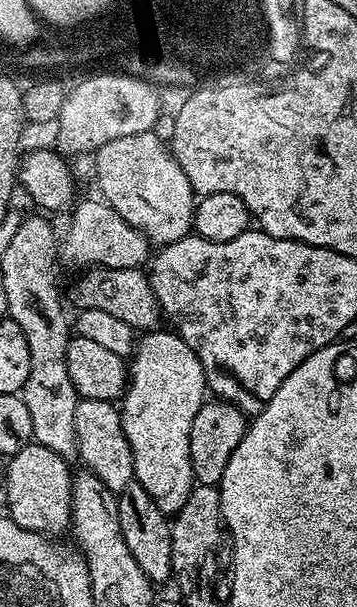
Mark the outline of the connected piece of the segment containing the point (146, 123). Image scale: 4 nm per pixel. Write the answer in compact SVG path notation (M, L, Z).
M118 70L101 72L79 81L74 88L68 89L61 113L56 118L56 147L65 154L96 153L98 148L115 138L154 131L158 127L157 115L161 112L157 91L157 84Z

